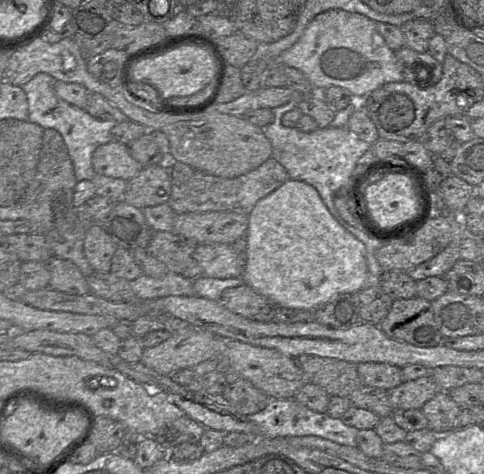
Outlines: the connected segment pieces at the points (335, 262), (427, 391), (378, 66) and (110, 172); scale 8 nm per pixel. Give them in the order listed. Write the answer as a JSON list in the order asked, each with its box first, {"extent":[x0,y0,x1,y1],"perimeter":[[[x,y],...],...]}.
[{"extent":[244,178,374,310],"perimeter":[[[289,178],[257,202],[248,215],[244,283],[276,306],[308,310],[327,302],[334,295],[359,293],[374,282],[368,270],[366,247],[329,212],[318,191],[311,185]]]},{"extent":[386,374,439,410],"perimeter":[[[428,374],[415,380],[404,381],[399,386],[386,391],[393,410],[422,409],[423,405],[439,392],[439,387]]]},{"extent":[279,9,413,100],"perimeter":[[[330,9],[316,15],[300,38],[279,56],[279,63],[299,70],[312,84],[314,91],[330,86],[348,90],[356,100],[390,82],[413,81],[411,72],[397,60],[379,34],[376,22],[368,17],[341,9]]]},{"extent":[92,140,143,181],"perimeter":[[[116,140],[96,148],[92,156],[92,166],[96,174],[128,181],[135,177],[143,166],[135,160],[125,145]]]}]

